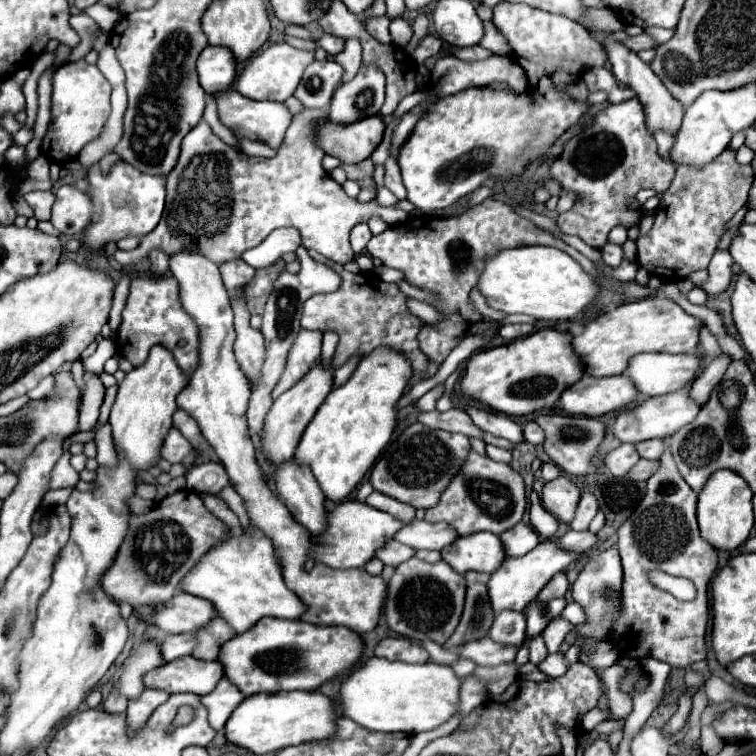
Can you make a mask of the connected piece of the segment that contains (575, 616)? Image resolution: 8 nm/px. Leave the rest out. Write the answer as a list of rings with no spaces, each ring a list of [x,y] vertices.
[[[568,603],[566,609],[562,611],[562,617],[570,623],[584,623],[586,621],[586,613],[582,611],[582,607],[578,607],[578,603]]]

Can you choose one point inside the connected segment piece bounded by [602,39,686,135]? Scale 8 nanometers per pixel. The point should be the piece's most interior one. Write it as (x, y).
(663, 113)

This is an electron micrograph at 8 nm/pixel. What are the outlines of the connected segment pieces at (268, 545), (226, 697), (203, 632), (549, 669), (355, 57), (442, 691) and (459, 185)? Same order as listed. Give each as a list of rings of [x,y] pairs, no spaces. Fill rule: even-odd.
[[[242,535],[238,539],[228,539],[212,547],[192,569],[180,587],[186,593],[210,599],[216,611],[238,631],[244,633],[252,629],[262,617],[280,619],[300,619],[306,613],[306,605],[296,593],[292,593],[282,577],[282,567],[272,539]]]
[[[224,677],[210,695],[204,695],[200,699],[208,707],[210,725],[216,731],[220,731],[224,727],[224,723],[228,721],[228,717],[232,715],[232,711],[244,701],[244,697],[246,695]]]
[[[216,617],[194,635],[198,639],[194,657],[202,659],[202,661],[214,661],[214,659],[218,659],[222,645],[226,641],[230,641],[232,637],[236,637],[236,631],[222,617]]]
[[[552,653],[544,659],[544,663],[538,665],[538,669],[550,677],[562,677],[568,671],[568,665],[566,665],[562,653]]]
[[[356,39],[346,41],[346,49],[336,57],[336,61],[342,63],[342,67],[344,67],[344,77],[342,77],[340,85],[352,81],[354,75],[358,73],[360,65],[362,65],[362,57],[360,57],[360,53],[362,53],[362,47],[360,47],[360,43],[358,43]]]
[[[372,657],[356,667],[342,683],[342,715],[372,731],[402,731],[408,735],[432,731],[458,715],[460,685],[460,677],[456,677],[456,673],[446,665]]]
[[[500,1],[494,7],[492,21],[510,41],[514,49],[514,59],[516,63],[520,63],[530,81],[530,91],[524,97],[514,91],[496,91],[492,87],[470,87],[460,93],[438,99],[426,109],[426,113],[418,119],[410,139],[400,149],[398,155],[402,183],[408,191],[406,199],[424,213],[432,213],[436,209],[452,205],[456,199],[476,191],[488,177],[500,177],[504,181],[522,175],[532,155],[542,155],[570,125],[576,125],[580,121],[588,107],[586,101],[574,101],[562,89],[578,81],[584,69],[600,67],[606,63],[604,49],[598,41],[590,37],[590,31],[564,15],[554,15],[522,3]]]

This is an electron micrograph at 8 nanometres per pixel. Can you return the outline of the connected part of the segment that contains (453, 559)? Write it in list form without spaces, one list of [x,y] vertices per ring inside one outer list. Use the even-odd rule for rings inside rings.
[[[490,531],[466,535],[454,543],[454,547],[446,547],[442,551],[444,561],[450,563],[458,573],[480,571],[494,573],[506,559],[504,543],[498,535]]]

